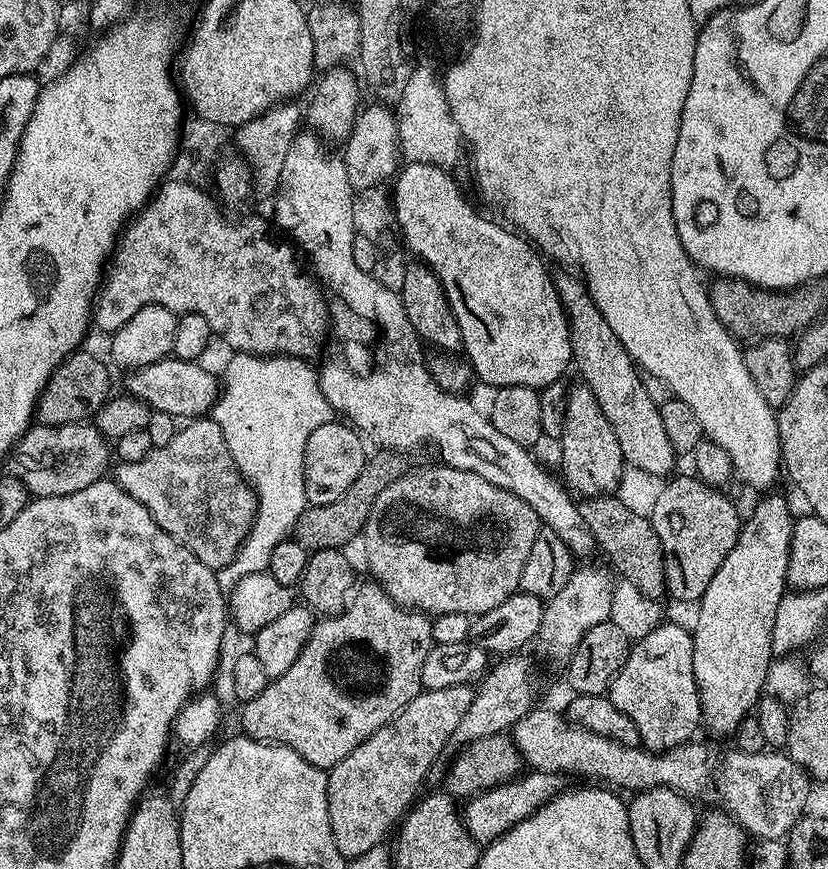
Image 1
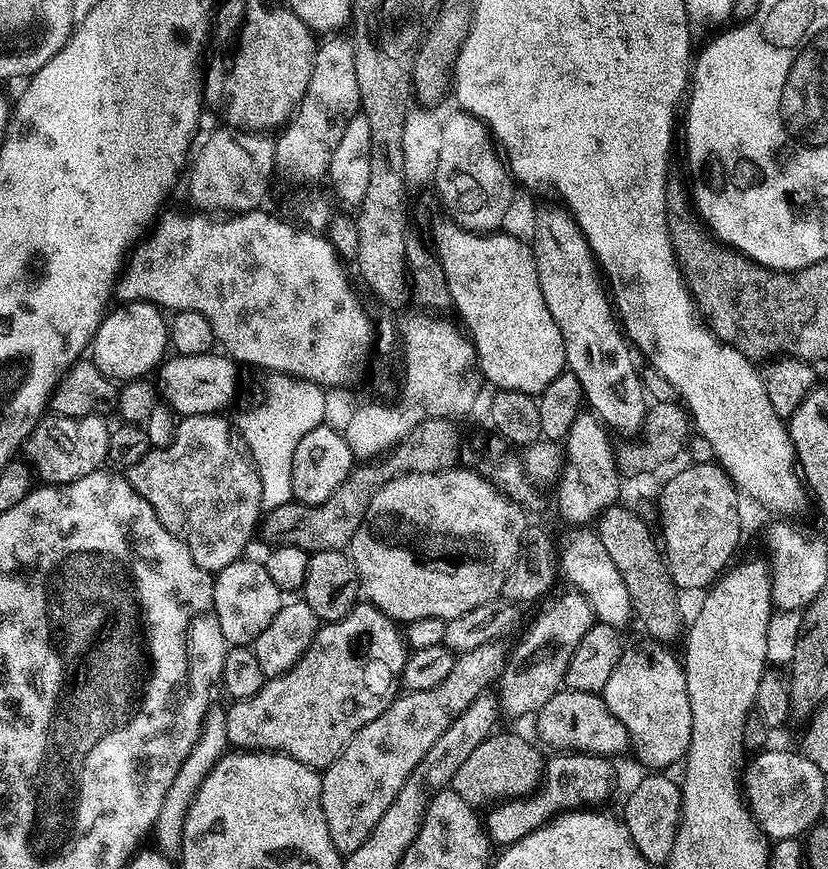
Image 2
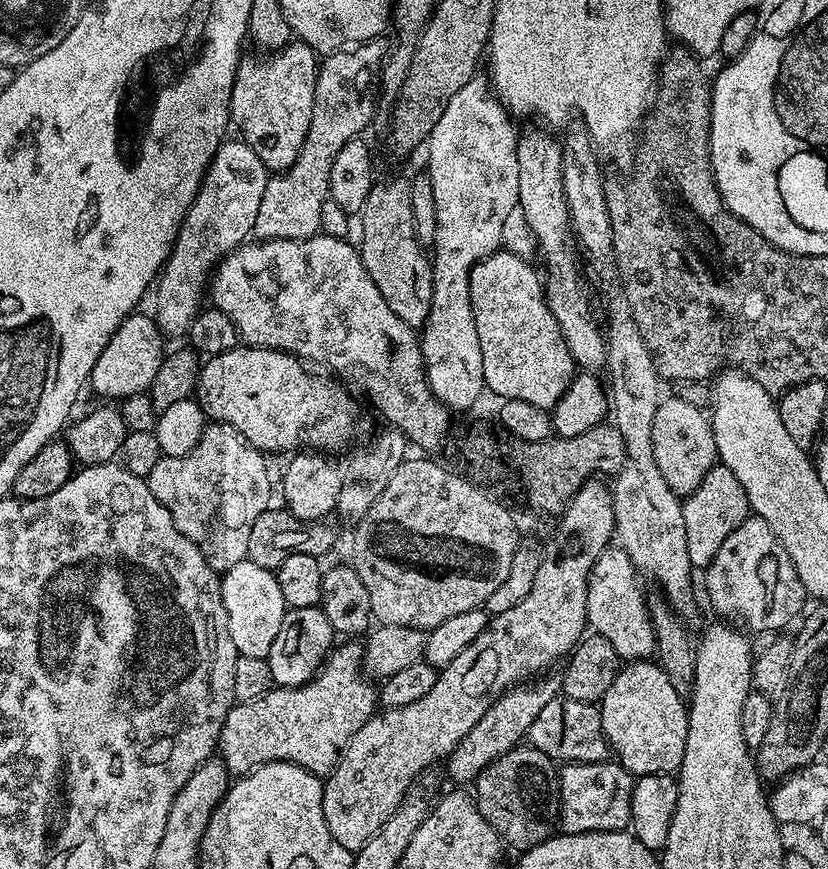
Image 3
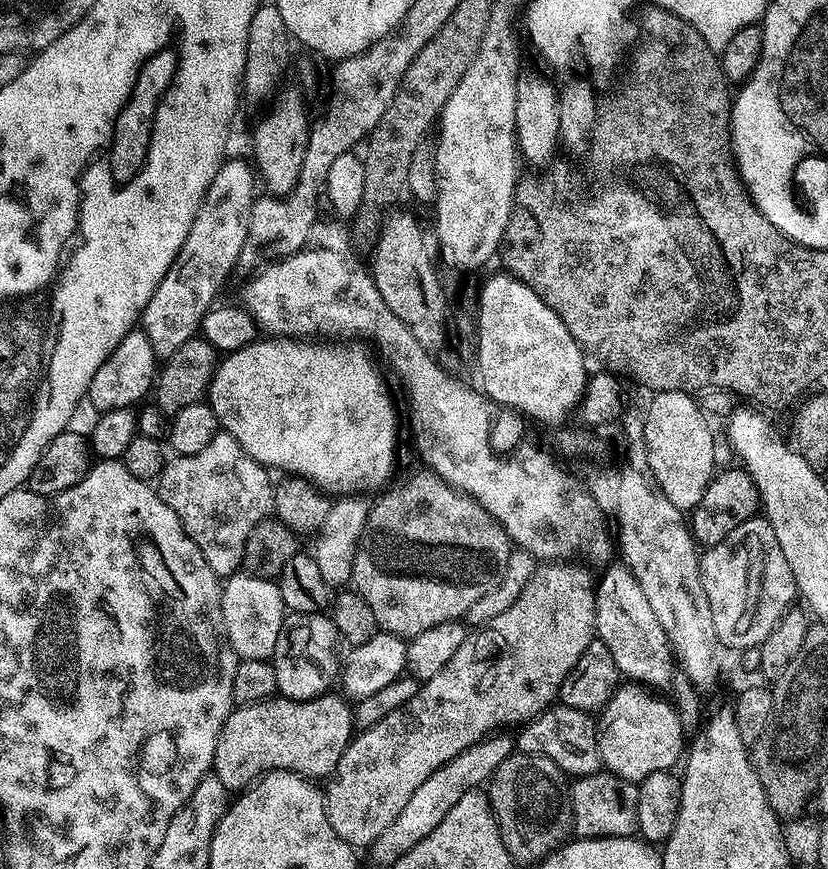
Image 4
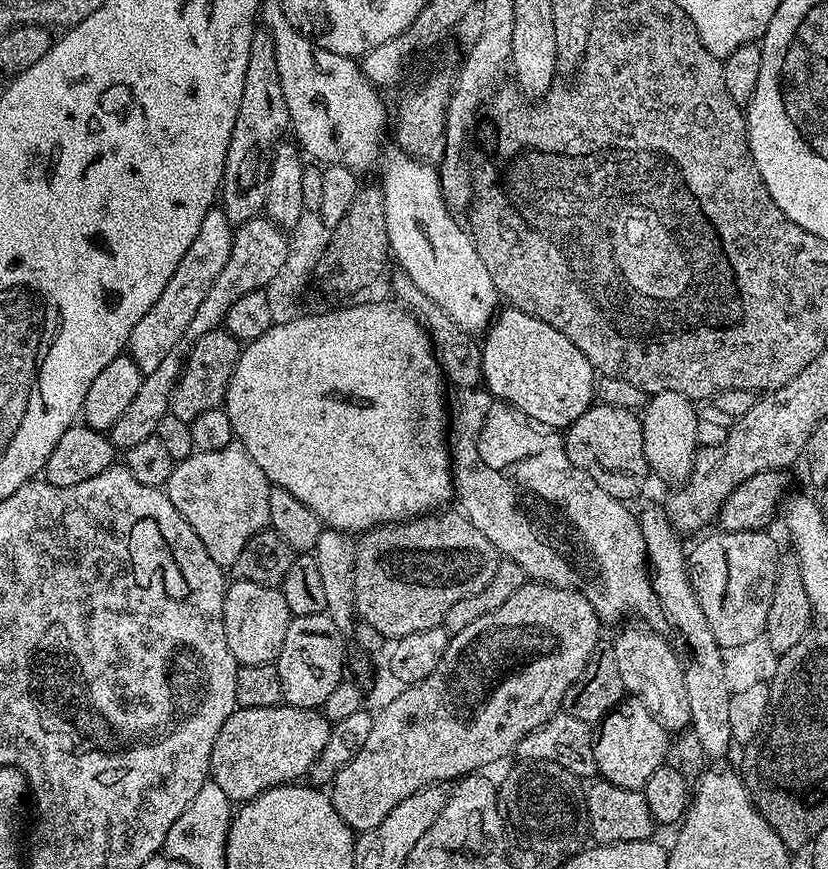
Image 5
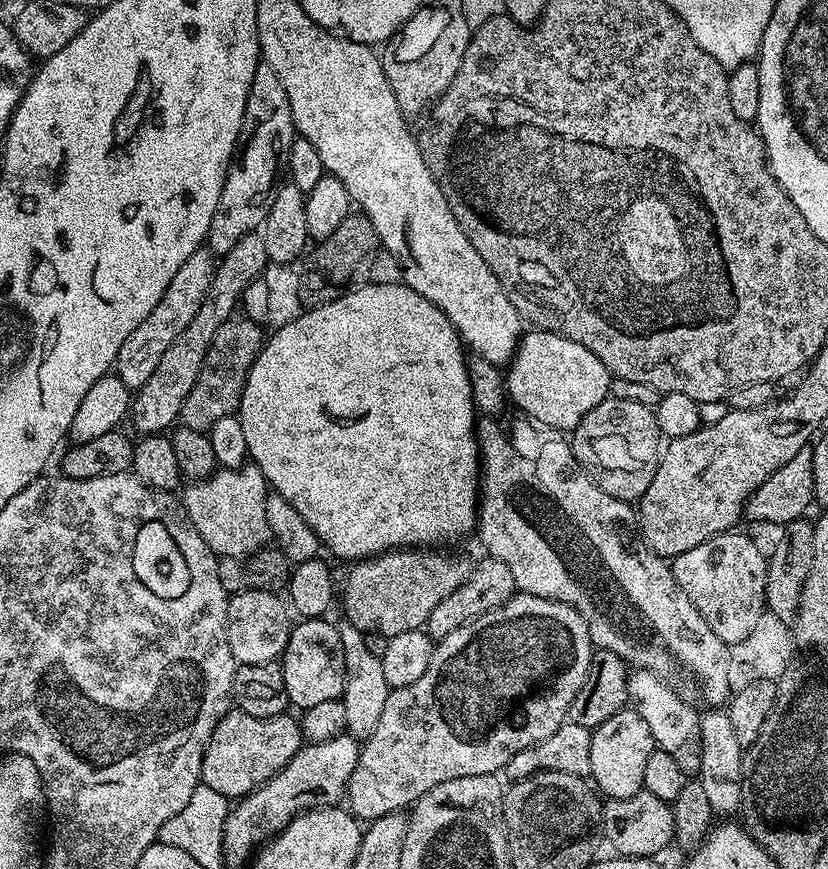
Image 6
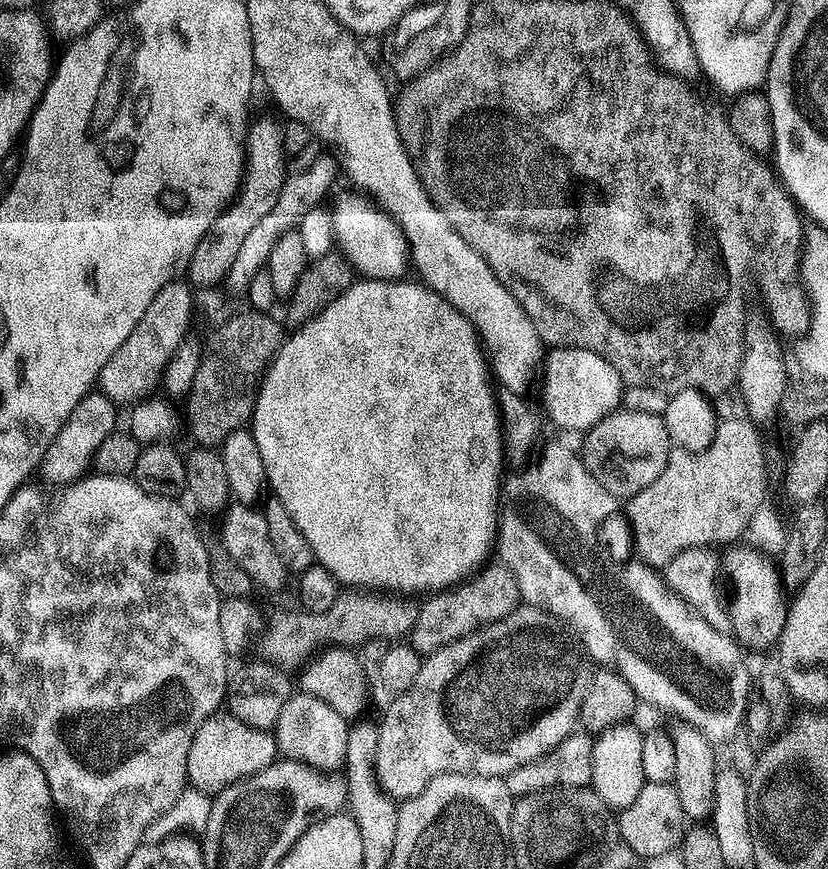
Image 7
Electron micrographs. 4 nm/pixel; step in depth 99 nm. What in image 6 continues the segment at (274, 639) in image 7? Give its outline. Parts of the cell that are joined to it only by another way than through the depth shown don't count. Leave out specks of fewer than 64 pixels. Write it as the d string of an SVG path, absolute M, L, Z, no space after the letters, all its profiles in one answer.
M401 548L382 552L378 556L369 556L367 560L358 560L351 565L348 577L344 580L344 617L365 634L373 632L383 636L406 634L406 630L424 628L430 614L446 594L454 594L462 582L472 577L473 561L467 560L460 552L452 550L425 550L423 548Z

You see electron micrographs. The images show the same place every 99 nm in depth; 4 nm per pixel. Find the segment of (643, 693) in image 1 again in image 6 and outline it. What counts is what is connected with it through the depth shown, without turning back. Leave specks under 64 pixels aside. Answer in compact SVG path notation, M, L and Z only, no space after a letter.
M625 706L621 712L614 714L614 718L606 718L606 722L602 722L602 726L592 729L592 741L590 742L591 783L598 789L601 797L610 800L630 798L630 794L642 792L646 778L646 761L655 751L657 751L657 747L654 742L654 734L650 734L650 726L646 726L642 714L638 714L635 707Z

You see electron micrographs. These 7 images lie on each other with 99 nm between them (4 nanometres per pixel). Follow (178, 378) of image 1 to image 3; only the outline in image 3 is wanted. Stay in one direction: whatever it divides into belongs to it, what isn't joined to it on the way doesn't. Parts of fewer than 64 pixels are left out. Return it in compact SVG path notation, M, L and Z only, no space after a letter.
M237 346L224 353L209 355L201 363L194 399L199 402L209 421L234 426L234 430L238 430L238 434L248 439L249 444L265 454L292 454L297 450L336 454L332 452L342 451L356 436L356 419L360 416L360 408L356 405L357 397L331 375L307 370L312 371L297 356L291 356L288 352L279 352L273 348Z

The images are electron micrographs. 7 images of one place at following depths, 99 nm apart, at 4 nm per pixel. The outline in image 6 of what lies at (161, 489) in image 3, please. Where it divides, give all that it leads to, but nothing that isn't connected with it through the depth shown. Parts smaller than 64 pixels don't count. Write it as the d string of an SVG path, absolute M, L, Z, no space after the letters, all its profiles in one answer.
M248 462L243 468L220 468L207 480L197 480L187 486L189 488L185 487L182 495L184 513L217 557L248 558L272 540L270 526L266 526L266 498L270 485L255 464Z

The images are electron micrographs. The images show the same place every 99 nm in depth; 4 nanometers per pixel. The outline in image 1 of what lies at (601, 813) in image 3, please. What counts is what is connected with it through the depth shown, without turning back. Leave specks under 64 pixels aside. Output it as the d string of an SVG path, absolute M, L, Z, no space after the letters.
M535 770L525 771L514 780L507 780L505 784L499 784L493 788L486 788L476 796L467 797L462 808L462 819L470 838L481 846L492 844L499 838L505 836L518 822L522 822L541 808L548 800L559 796L565 791L565 777L558 772L537 772Z

